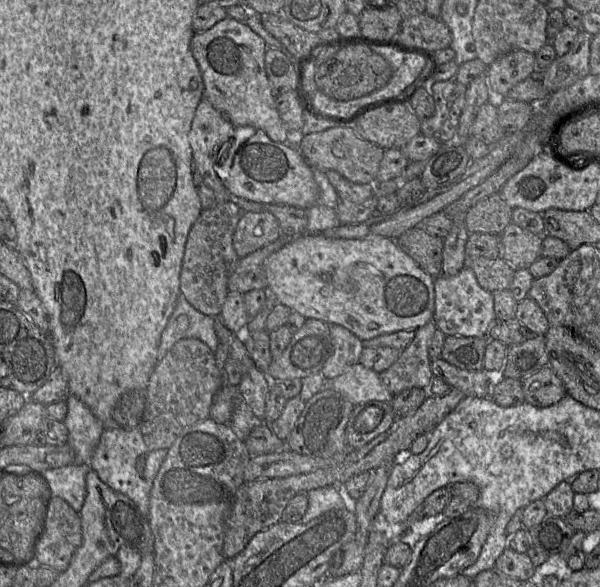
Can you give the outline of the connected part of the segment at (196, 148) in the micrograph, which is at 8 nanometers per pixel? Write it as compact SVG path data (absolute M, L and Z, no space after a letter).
M202 99L195 111L188 138L195 170L203 182L214 191L217 203L233 198L230 192L230 170L236 155L232 145L234 132L234 125L209 101Z

